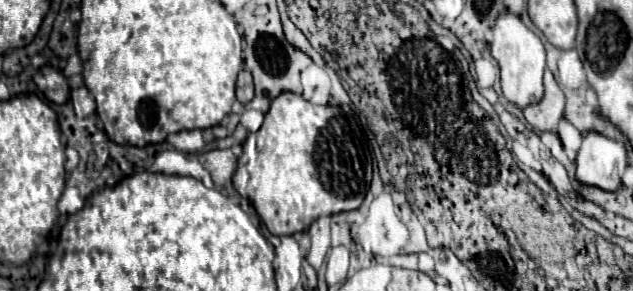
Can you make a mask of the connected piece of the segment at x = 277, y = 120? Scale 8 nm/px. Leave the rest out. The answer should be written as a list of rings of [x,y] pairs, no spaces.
[[[281,93],[279,97],[275,97],[275,101],[271,101],[271,109],[265,113],[263,125],[255,133],[251,133],[243,143],[243,155],[239,157],[237,169],[233,173],[233,187],[237,189],[237,193],[245,199],[249,199],[257,211],[257,215],[261,217],[261,221],[265,223],[265,227],[269,229],[269,233],[273,235],[293,235],[293,233],[299,233],[299,231],[307,231],[311,221],[315,221],[317,217],[321,215],[333,215],[333,213],[341,213],[341,211],[353,211],[357,209],[365,195],[367,195],[367,189],[369,189],[369,183],[371,183],[371,151],[369,151],[369,143],[367,143],[367,135],[363,131],[363,127],[351,119],[347,119],[347,115],[339,109],[339,107],[331,107],[331,105],[313,105],[309,101],[305,101],[301,95],[295,95],[295,93]]]

